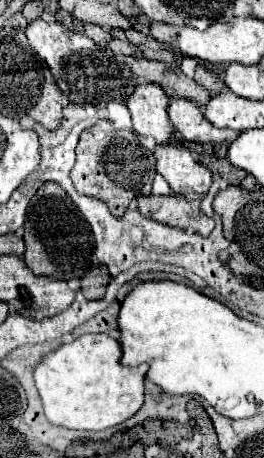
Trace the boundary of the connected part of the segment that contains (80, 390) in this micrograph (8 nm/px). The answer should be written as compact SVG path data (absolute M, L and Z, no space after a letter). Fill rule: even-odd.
M85 334L85 336L79 336L75 338L71 344L63 344L57 352L49 354L45 362L41 362L37 368L35 368L35 384L37 384L37 390L39 390L39 396L43 400L43 406L45 406L45 416L51 424L57 424L57 426L63 426L63 428L71 428L71 430L105 430L105 428L111 428L111 426L117 426L125 420L129 420L131 416L135 416L139 412L139 408L143 406L145 402L145 376L147 376L147 370L149 370L149 364L141 364L141 366L123 366L121 364L121 344L107 336L107 334Z

